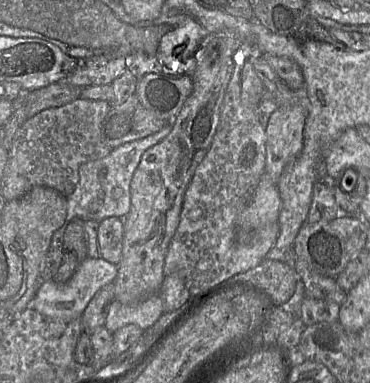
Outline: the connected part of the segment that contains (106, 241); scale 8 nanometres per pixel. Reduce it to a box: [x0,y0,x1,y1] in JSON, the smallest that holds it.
[97,217,123,265]

